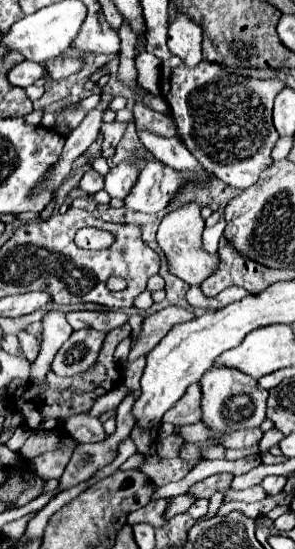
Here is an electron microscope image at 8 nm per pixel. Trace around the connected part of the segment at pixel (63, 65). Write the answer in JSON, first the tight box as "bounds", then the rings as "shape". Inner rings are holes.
{"bounds":[46,57,82,79],"shape":[[[56,57],[56,59],[46,61],[46,67],[48,67],[48,73],[52,79],[60,79],[60,77],[72,75],[78,69],[82,69],[82,61],[72,59],[72,57]]]}

